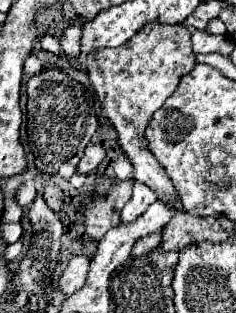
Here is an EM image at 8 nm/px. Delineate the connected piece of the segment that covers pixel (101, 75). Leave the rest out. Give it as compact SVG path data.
M147 24L123 46L91 52L87 60L91 86L95 88L109 122L119 132L119 144L133 164L135 180L149 186L159 200L169 202L175 210L183 210L181 200L173 184L169 184L169 176L165 176L165 170L149 152L143 132L157 106L161 106L169 98L169 94L179 86L179 80L191 72L193 64L195 54L191 50L191 30L181 24Z

